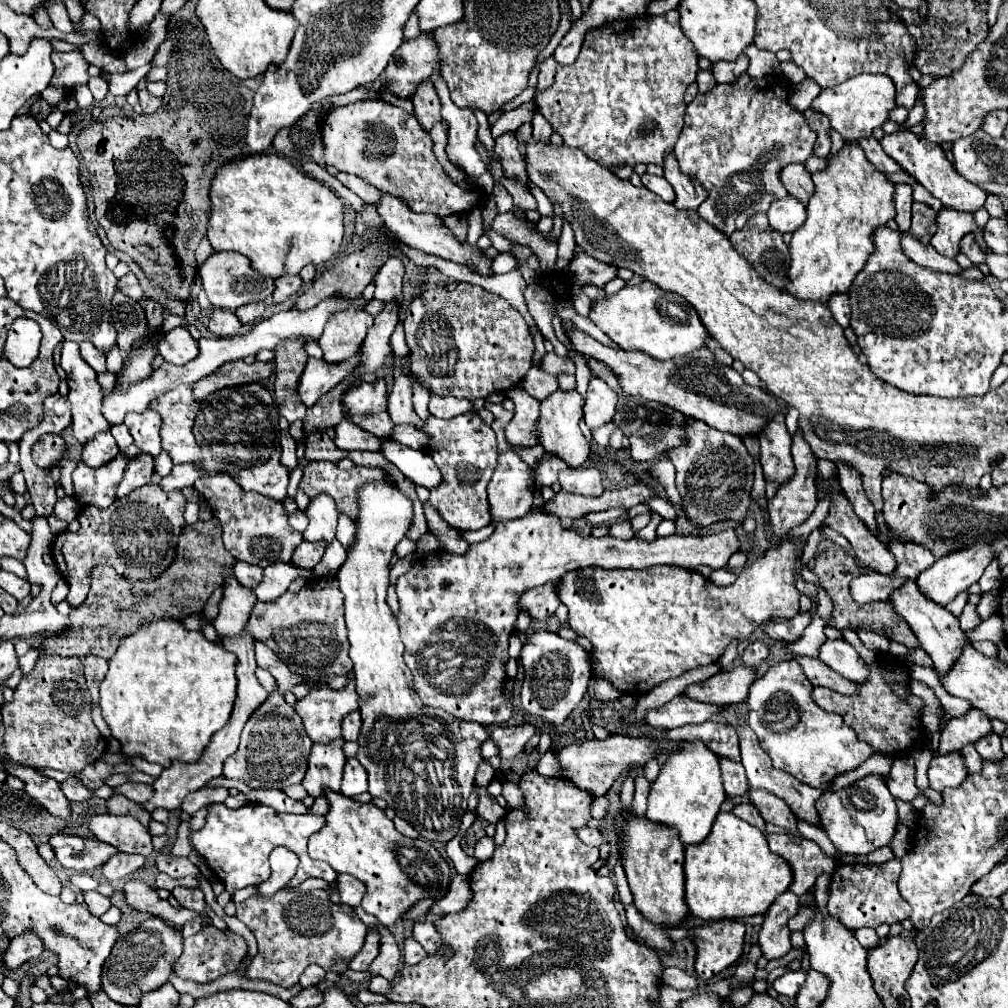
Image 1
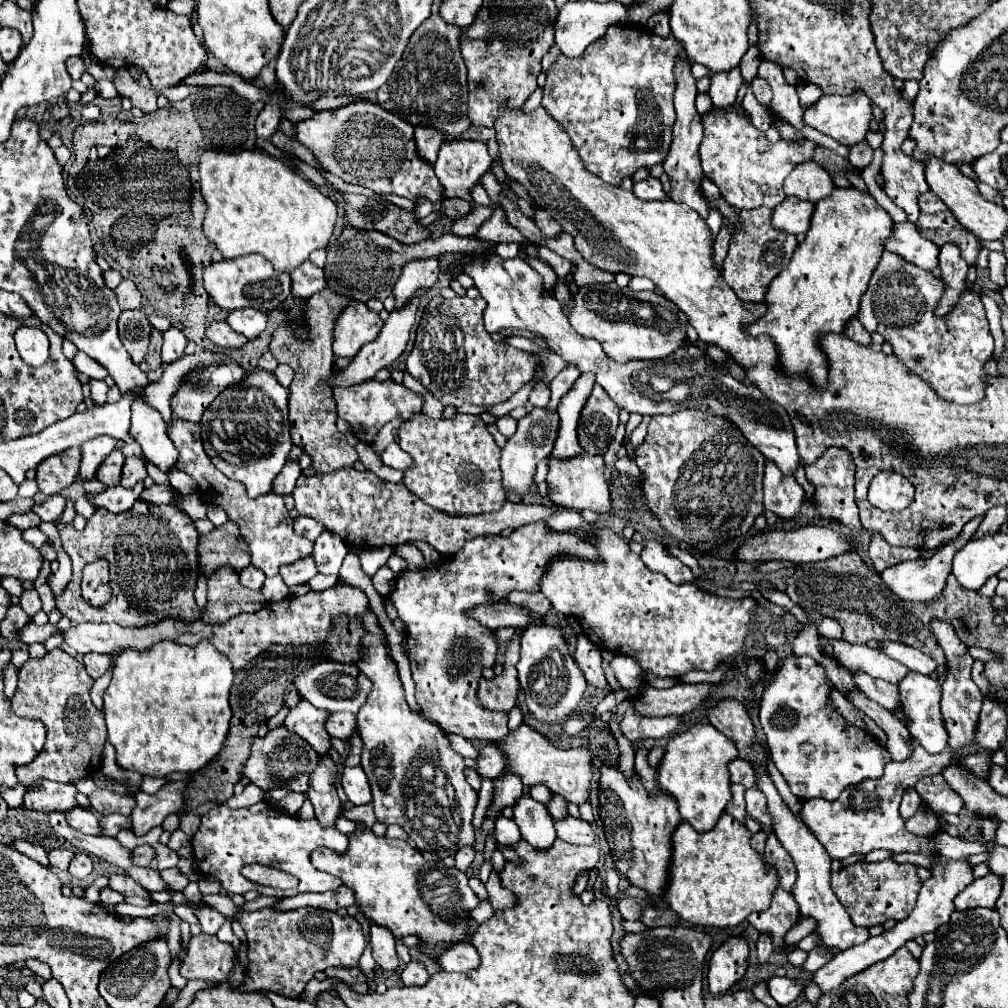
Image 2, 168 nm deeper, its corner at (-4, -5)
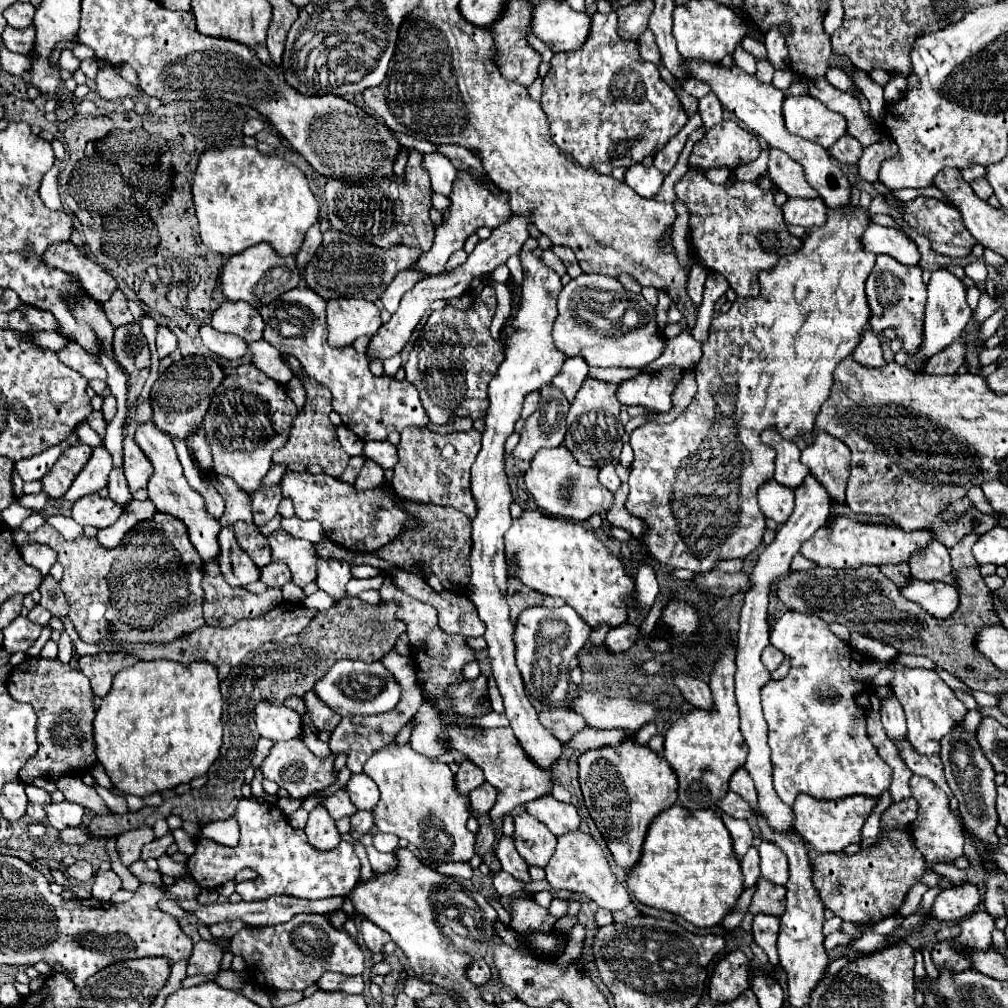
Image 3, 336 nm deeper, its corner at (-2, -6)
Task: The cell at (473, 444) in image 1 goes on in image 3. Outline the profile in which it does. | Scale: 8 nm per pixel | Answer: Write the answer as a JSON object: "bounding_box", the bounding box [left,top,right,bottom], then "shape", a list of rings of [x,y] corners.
{"bounding_box":[391,427,481,519],"shape":[[[405,427],[405,431],[401,431],[397,449],[401,457],[393,469],[395,475],[391,479],[391,487],[399,497],[415,503],[455,507],[469,519],[477,517],[477,503],[471,493],[469,477],[469,467],[481,449],[481,433],[477,429],[441,435],[427,427]]]}

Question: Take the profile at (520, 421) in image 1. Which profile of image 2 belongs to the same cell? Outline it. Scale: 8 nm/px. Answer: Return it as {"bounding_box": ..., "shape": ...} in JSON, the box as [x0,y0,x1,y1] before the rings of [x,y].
{"bounding_box":[501,408,559,496],"shape":[[[533,408],[525,418],[519,420],[517,432],[515,436],[511,436],[501,452],[501,472],[503,472],[503,486],[509,492],[515,492],[519,496],[529,492],[529,486],[533,482],[533,474],[535,474],[535,466],[537,462],[541,462],[543,458],[547,458],[553,450],[555,438],[559,432],[559,414],[557,408],[549,410],[549,408]]]}

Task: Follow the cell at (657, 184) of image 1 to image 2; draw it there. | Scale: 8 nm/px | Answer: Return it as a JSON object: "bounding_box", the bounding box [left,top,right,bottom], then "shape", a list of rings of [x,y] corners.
{"bounding_box":[633,176,667,200],"shape":[[[649,176],[641,182],[635,182],[633,184],[633,194],[641,200],[665,200],[667,198],[659,178],[653,178],[653,176]]]}

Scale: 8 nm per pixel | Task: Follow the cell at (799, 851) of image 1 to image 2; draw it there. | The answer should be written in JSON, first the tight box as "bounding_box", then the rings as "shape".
{"bounding_box":[765,832,795,890],"shape":[[[771,832],[767,838],[767,846],[765,846],[765,862],[769,866],[773,866],[777,870],[779,876],[779,884],[783,890],[791,890],[795,884],[795,864],[791,860],[791,856],[787,854],[787,850],[781,846],[781,842],[775,838],[775,834]]]}

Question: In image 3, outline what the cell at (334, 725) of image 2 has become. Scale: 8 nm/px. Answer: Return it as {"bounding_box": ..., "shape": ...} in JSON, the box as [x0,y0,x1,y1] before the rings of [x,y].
{"bounding_box":[305,691,341,731],"shape":[[[309,691],[309,693],[305,693],[305,705],[307,705],[307,709],[309,709],[309,713],[311,713],[311,721],[313,721],[313,725],[319,729],[319,731],[333,731],[337,725],[339,725],[339,721],[341,721],[341,715],[337,715],[335,711],[331,711],[329,707],[325,707],[325,703],[321,703],[319,699],[317,699],[317,695],[313,695],[313,691]]]}

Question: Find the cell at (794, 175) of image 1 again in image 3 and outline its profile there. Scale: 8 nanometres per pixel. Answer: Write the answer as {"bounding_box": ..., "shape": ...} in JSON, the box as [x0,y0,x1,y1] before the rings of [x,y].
{"bounding_box":[767,149,819,199],"shape":[[[779,149],[771,151],[767,173],[773,177],[777,189],[783,191],[787,197],[805,197],[805,199],[819,197],[819,193],[807,183],[805,169]]]}

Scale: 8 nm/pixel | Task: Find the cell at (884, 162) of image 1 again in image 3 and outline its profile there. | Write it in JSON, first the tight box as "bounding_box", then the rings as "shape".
{"bounding_box":[829,135,863,165],"shape":[[[843,135],[843,137],[839,139],[839,143],[835,143],[835,147],[829,149],[829,153],[831,153],[839,163],[857,165],[859,159],[861,159],[863,147],[861,147],[861,143],[859,143],[855,137]]]}

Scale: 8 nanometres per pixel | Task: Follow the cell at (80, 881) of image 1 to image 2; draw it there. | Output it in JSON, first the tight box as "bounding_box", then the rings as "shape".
{"bounding_box":[101,888,125,906],"shape":[[[103,888],[101,890],[101,902],[105,906],[115,906],[115,904],[119,904],[123,900],[125,900],[125,896],[119,894],[119,892],[115,892],[115,890],[111,890],[111,888]]]}

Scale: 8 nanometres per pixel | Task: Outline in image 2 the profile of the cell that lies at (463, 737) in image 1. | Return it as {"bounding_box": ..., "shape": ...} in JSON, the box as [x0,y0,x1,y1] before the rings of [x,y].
{"bounding_box":[357,610,477,848],"shape":[[[367,610],[363,616],[363,626],[367,634],[363,636],[363,648],[365,648],[365,658],[357,662],[357,668],[365,672],[373,680],[373,690],[369,694],[369,700],[363,704],[363,708],[357,714],[357,730],[363,738],[363,756],[361,756],[361,768],[365,770],[371,790],[373,790],[373,806],[375,806],[375,816],[377,822],[383,822],[385,826],[399,824],[407,832],[411,839],[419,838],[417,832],[412,830],[411,824],[407,824],[407,816],[403,814],[403,786],[407,786],[407,770],[411,766],[421,766],[423,762],[431,762],[435,768],[441,768],[447,774],[449,784],[455,788],[455,802],[457,810],[461,816],[461,832],[459,832],[459,848],[463,846],[473,846],[475,842],[475,830],[471,826],[473,820],[473,810],[477,804],[477,794],[475,798],[471,796],[465,784],[463,776],[463,760],[459,754],[455,754],[445,738],[445,732],[441,726],[433,724],[431,720],[423,718],[421,714],[413,712],[407,702],[405,702],[405,692],[403,684],[399,680],[397,664],[389,658],[389,648],[385,634],[377,622],[377,616]]]}

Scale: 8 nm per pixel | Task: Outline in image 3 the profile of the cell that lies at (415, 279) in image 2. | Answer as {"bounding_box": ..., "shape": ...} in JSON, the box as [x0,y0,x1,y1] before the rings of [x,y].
{"bounding_box":[411,173,513,275],"shape":[[[461,173],[461,179],[457,179],[457,183],[453,185],[453,195],[449,199],[451,199],[451,207],[449,207],[447,213],[443,213],[443,225],[435,229],[433,247],[427,253],[423,253],[421,259],[417,259],[417,263],[411,267],[413,271],[425,273],[425,275],[435,275],[435,273],[445,271],[445,265],[447,265],[449,257],[457,249],[463,247],[467,235],[475,233],[479,227],[495,229],[513,215],[505,195],[499,195],[499,197],[491,195],[485,181],[473,181],[473,177],[467,175],[467,173]]]}

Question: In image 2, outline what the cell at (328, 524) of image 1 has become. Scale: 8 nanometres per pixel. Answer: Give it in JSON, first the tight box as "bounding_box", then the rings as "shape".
{"bounding_box":[313,530,347,576],"shape":[[[325,530],[319,540],[315,542],[315,550],[313,550],[313,560],[315,566],[321,574],[333,574],[339,576],[339,568],[341,562],[347,554],[347,546],[345,542],[339,542],[339,536]]]}

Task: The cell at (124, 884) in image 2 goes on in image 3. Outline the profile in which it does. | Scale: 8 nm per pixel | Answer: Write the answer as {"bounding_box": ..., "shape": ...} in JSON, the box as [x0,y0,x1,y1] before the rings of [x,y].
{"bounding_box":[91,869,121,901],"shape":[[[101,869],[95,873],[95,883],[93,883],[93,891],[91,891],[95,899],[107,901],[119,889],[121,889],[121,879],[117,873],[101,871]]]}

